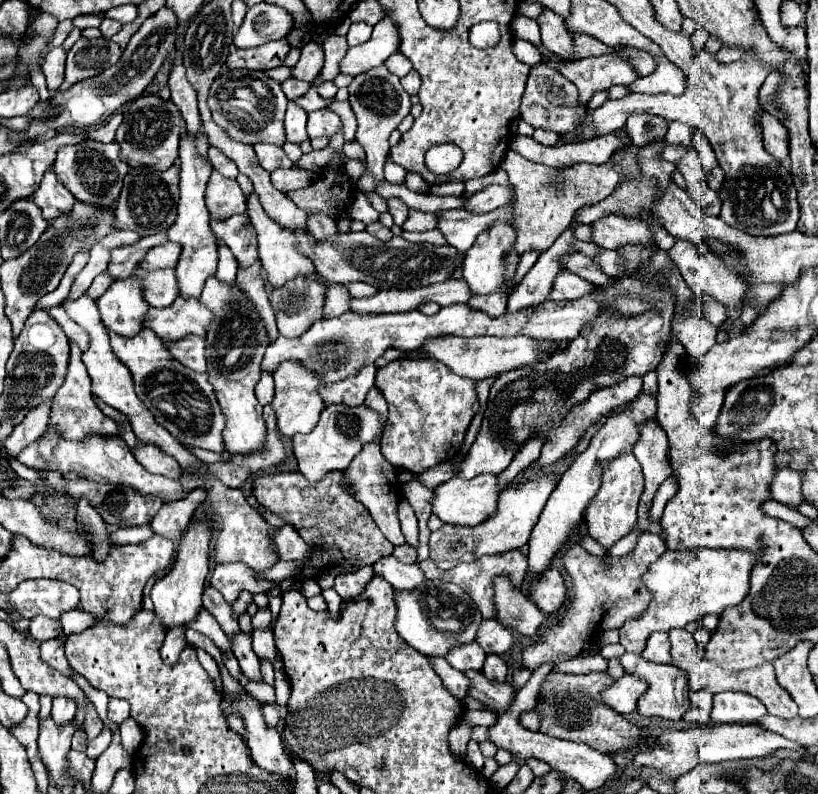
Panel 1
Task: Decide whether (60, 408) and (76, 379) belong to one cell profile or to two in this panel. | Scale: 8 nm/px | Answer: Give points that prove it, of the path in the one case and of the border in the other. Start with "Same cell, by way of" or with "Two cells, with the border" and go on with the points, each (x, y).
Same cell, by way of (81, 398)

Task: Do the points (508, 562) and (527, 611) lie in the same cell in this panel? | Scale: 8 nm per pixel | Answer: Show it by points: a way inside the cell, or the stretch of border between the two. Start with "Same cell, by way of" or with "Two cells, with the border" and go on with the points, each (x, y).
Two cells, with the border (496, 618), (497, 608), (495, 607), (494, 600), (495, 579), (497, 577), (506, 577), (506, 580), (509, 580), (515, 589), (520, 589)

